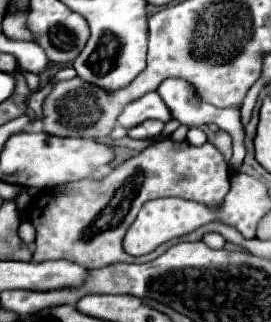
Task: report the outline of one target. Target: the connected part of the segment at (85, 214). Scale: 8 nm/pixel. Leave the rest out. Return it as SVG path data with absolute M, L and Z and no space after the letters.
M163 139L163 141L151 143L139 155L117 165L103 179L87 177L77 183L65 183L65 191L61 191L61 193L47 191L41 197L37 197L29 207L29 217L37 231L33 261L65 259L65 261L79 263L81 267L87 267L87 269L97 269L97 267L105 267L109 263L121 263L121 261L123 263L149 263L161 255L159 249L155 249L153 253L143 255L143 257L131 257L123 249L123 237L125 237L129 225L135 221L135 217L145 201L151 201L157 197L181 197L181 199L191 199L191 201L199 201L205 205L217 205L227 195L227 191L229 191L227 163L225 163L223 155L211 143L203 143L199 147L189 145L187 141L173 141L173 139Z

